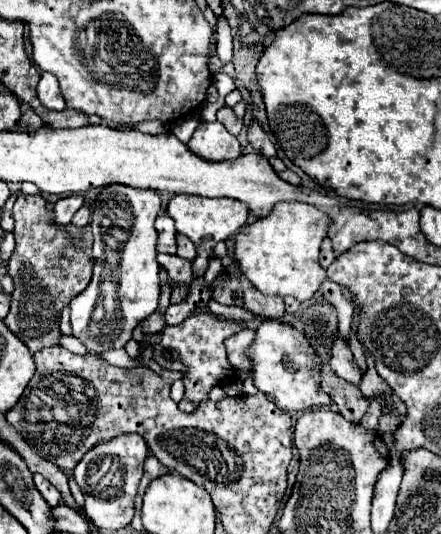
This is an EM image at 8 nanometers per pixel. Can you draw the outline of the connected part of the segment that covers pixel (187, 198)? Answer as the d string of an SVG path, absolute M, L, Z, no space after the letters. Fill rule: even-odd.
M176 195L168 203L168 215L176 223L176 231L186 235L198 251L198 257L192 263L194 277L202 277L206 273L208 261L212 257L212 249L218 241L226 241L228 237L236 235L240 227L244 227L248 219L248 207L236 199L208 199L208 197L194 197L194 195Z

